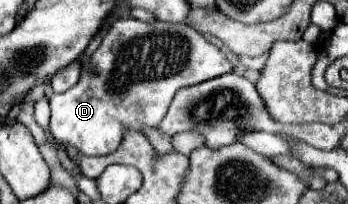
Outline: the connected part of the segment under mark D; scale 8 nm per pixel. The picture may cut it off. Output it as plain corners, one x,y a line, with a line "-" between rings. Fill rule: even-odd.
120,16
90,56
90,68
80,72
78,84
62,94
52,94
50,132
62,146
72,144
86,156
112,154
126,128
156,126
180,88
228,72
232,72
232,62
226,54
192,26

